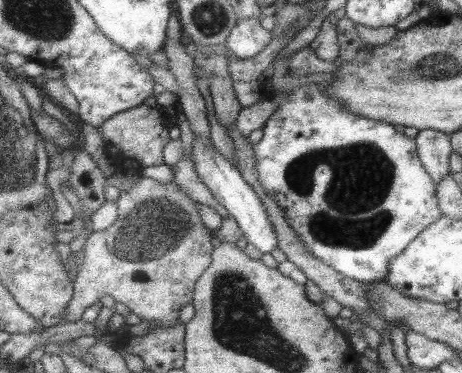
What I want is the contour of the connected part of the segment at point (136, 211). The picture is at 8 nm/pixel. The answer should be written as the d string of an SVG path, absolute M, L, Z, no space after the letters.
M142 177L135 186L121 194L118 202L121 210L119 221L117 221L112 228L103 231L93 231L90 238L87 240L86 258L76 276L76 297L73 298L72 303L70 303L67 318L61 323L73 323L83 320L83 315L85 315L85 311L87 311L89 307L93 307L95 303L103 301L105 295L110 295L114 296L117 302L127 305L135 316L138 316L140 319L145 319L143 323L140 323L138 320L128 323L121 329L119 335L145 335L151 330L155 331L155 329L149 328L148 321L161 323L161 326L157 328L174 326L177 322L181 322L181 311L183 311L183 307L188 306L189 303L194 303L198 283L204 276L204 273L213 265L216 255L216 248L215 245L213 245L214 237L212 230L205 225L204 217L201 217L201 211L199 211L200 201L193 199L192 195L189 195L183 188L175 183L175 180L171 183L163 183L163 181L157 181L157 179L153 179L153 177Z

